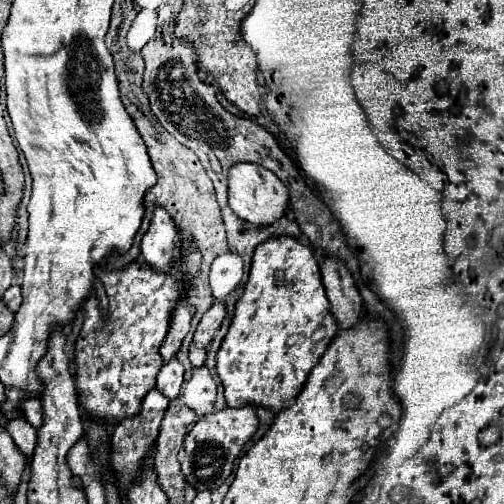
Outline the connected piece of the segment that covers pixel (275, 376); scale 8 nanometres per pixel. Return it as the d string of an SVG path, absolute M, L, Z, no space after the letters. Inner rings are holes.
M289 236L271 238L257 246L253 254L251 274L245 284L245 294L237 300L235 316L229 326L227 336L217 352L217 374L225 386L225 398L231 408L243 406L263 406L275 414L289 408L299 396L311 368L321 360L323 352L337 334L337 322L329 312L329 300L325 296L325 286L321 280L321 270L313 250ZM325 328L325 338L315 342L315 331Z

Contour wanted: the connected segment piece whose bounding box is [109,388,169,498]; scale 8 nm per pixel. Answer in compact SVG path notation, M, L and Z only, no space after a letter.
M151 390L145 400L143 400L143 408L137 416L133 418L125 418L117 424L115 432L113 432L113 438L111 438L111 458L109 458L109 464L111 464L111 472L115 476L115 482L119 484L121 488L121 494L125 498L125 488L129 488L129 484L133 484L133 476L137 476L137 464L141 464L141 460L145 460L145 456L149 456L151 448L155 446L157 442L157 436L159 436L159 428L161 428L161 420L167 412L167 406L169 406L169 398L159 392L159 390Z

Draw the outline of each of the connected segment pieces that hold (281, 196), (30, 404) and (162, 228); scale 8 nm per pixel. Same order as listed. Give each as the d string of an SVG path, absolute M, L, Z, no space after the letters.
M243 162L243 164L235 164L229 170L229 204L239 218L255 226L271 226L285 216L289 206L289 190L267 168Z
M37 398L27 400L25 406L23 406L23 410L25 410L27 422L31 422L31 426L39 428L39 426L41 426L41 420L43 420L43 416L41 416L41 402L39 402Z
M155 208L151 228L143 236L141 256L151 268L169 268L177 256L177 228L163 208Z

